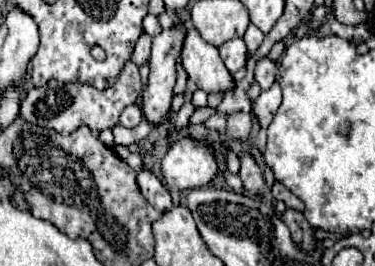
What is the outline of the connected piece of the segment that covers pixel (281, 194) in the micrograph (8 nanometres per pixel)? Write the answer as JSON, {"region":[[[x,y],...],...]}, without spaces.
{"region":[[[275,181],[275,185],[273,185],[273,197],[277,201],[283,201],[287,205],[287,209],[297,209],[297,211],[305,209],[305,203],[301,199],[297,199],[289,189],[285,189],[279,181]]]}

